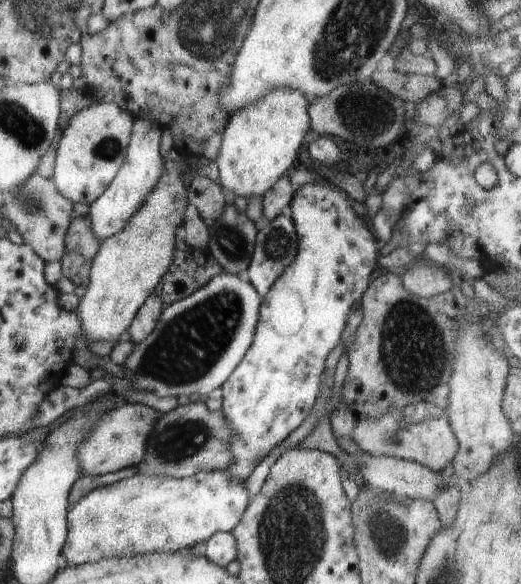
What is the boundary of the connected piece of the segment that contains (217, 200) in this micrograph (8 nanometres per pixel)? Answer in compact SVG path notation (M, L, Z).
M197 176L191 180L187 188L189 204L197 208L198 216L201 216L208 228L211 228L225 208L222 187L206 176Z

